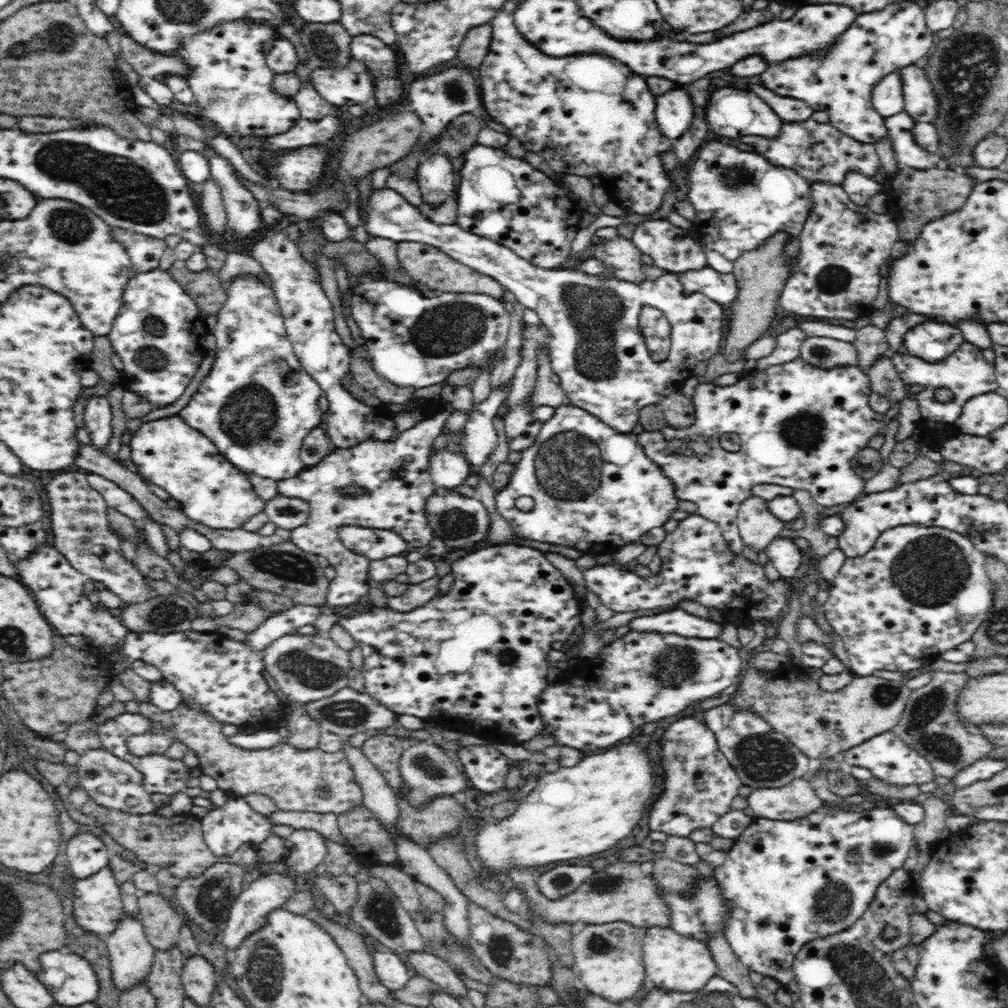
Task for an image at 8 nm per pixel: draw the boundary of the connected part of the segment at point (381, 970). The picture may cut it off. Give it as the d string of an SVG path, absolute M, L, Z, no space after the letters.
M376 950L373 963L376 976L391 991L401 989L412 978L412 973L405 967L402 959L390 950Z

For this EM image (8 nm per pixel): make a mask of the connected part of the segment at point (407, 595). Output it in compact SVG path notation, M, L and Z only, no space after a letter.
M436 575L424 582L409 584L404 594L388 598L388 608L396 612L410 612L414 608L424 606L438 595L439 582L440 577Z

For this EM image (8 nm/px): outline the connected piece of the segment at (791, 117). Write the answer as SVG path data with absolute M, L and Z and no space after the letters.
M753 84L747 86L747 90L752 90L756 95L762 97L772 110L785 122L804 122L811 118L815 110L804 101L780 96L762 85Z

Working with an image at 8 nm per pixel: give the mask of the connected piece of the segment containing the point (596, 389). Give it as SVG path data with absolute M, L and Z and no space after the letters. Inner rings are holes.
M385 187L374 190L367 207L365 230L372 237L390 239L398 243L423 243L438 248L445 255L462 264L491 276L504 288L510 290L518 300L518 305L536 312L541 324L548 329L547 352L553 373L560 377L559 385L568 395L570 404L588 411L592 416L604 421L608 426L621 433L631 433L639 422L639 414L650 404L659 404L675 391L681 390L685 380L692 376L695 364L706 361L721 353L723 344L724 310L722 305L710 300L701 292L686 292L675 273L666 272L654 280L640 284L620 280L602 279L598 275L573 269L572 264L564 267L542 268L520 258L512 250L475 233L464 231L457 223L437 224L426 219L418 207L409 204L398 192ZM643 307L654 307L664 314L671 326L671 347L668 356L660 362L651 357L645 346L646 335L639 325Z

